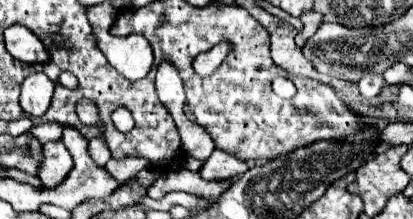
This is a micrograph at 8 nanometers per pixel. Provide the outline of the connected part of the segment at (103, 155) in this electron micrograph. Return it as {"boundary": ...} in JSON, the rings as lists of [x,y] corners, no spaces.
{"boundary":[[[92,139],[88,141],[88,153],[92,157],[92,161],[98,165],[98,167],[104,167],[110,159],[110,151],[106,147],[106,143],[102,139]]]}

